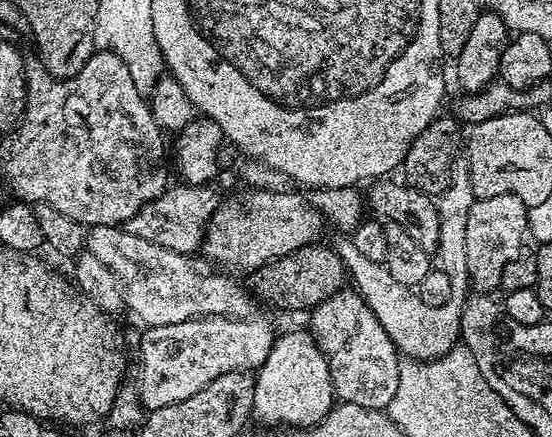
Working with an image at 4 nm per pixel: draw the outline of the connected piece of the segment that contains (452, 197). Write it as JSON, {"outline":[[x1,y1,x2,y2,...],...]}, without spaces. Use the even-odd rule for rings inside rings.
{"outline":[[455,161,450,183,436,198,440,218,436,260,438,268,448,277,448,284,451,285,448,300,439,306,424,304,424,300,420,300,420,296,411,287,400,284,395,278,390,277,386,265,376,260,368,260,353,244,350,236,338,236,338,239,332,242,333,250,346,265,353,289,358,291,358,295,368,304,368,308,372,308,376,320,380,320,380,328,388,332,399,355,407,359,443,358,447,352,459,345,462,333,462,309,466,303,468,291,471,289,465,234,468,229,468,212,472,212,472,204,475,200,470,169,465,161]]}

